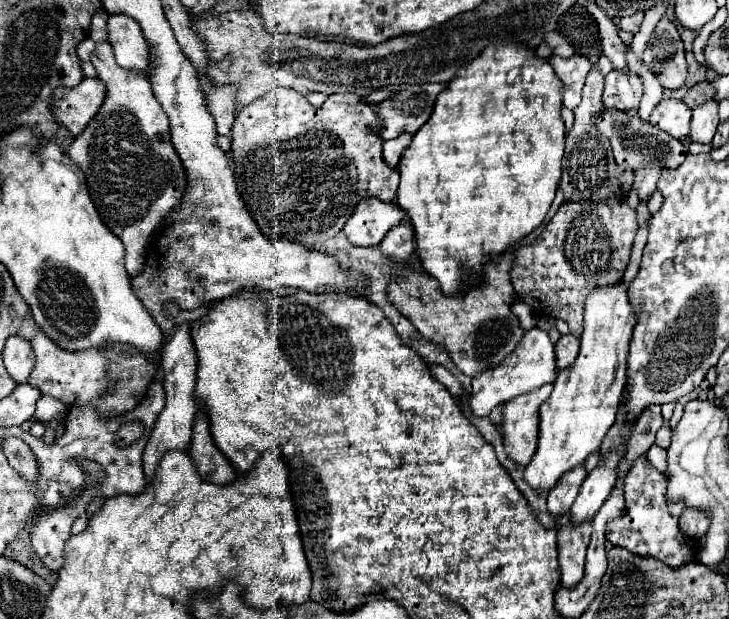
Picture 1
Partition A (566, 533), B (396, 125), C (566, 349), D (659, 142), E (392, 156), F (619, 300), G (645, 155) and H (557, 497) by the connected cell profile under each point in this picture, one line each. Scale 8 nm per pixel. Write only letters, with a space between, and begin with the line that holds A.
A
B
C
D G
E
F
H

